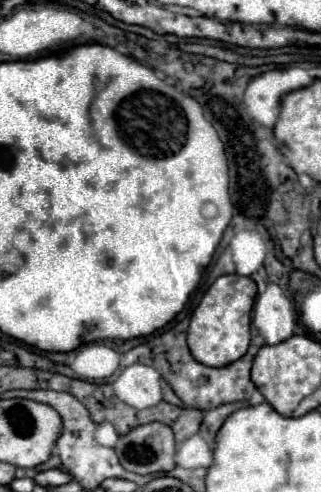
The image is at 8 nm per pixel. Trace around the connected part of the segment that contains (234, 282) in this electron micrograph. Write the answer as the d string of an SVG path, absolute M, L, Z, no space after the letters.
M220 276L192 312L188 326L188 346L192 356L206 366L226 366L246 354L250 344L250 320L256 298L256 282L248 276Z

